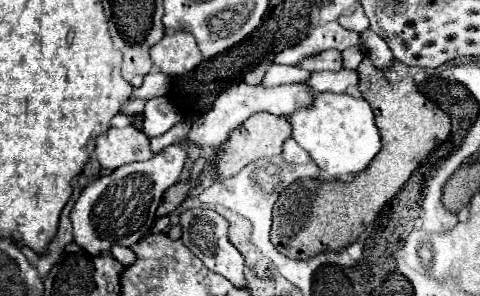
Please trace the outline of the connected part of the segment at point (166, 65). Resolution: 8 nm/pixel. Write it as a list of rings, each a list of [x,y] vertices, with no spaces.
[[[190,32],[166,34],[150,50],[150,56],[154,66],[168,76],[184,76],[202,62],[202,54]]]

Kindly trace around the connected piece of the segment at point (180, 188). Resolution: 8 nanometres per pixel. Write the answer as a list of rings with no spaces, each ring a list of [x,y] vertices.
[[[186,180],[186,182],[178,182],[176,186],[170,186],[170,188],[166,190],[164,198],[162,198],[162,204],[160,204],[160,208],[158,208],[158,216],[164,216],[164,214],[172,212],[172,210],[186,198],[188,190],[194,188],[196,184],[198,184],[198,180],[196,180],[196,182]]]

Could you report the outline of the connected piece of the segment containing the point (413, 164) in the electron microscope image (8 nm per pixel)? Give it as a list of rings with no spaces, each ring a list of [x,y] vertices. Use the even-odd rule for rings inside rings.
[[[364,60],[358,66],[358,74],[362,98],[372,106],[382,136],[380,156],[364,172],[356,174],[352,182],[328,184],[320,180],[298,180],[280,194],[274,204],[270,242],[288,258],[306,260],[324,250],[340,252],[356,242],[408,182],[418,164],[450,134],[448,114],[418,92],[410,66],[394,62],[390,70],[378,70],[370,60]]]

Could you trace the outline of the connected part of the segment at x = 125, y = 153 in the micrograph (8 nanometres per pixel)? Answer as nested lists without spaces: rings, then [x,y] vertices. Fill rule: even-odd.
[[[130,124],[124,128],[110,128],[106,134],[96,138],[96,158],[106,170],[130,162],[144,162],[152,156],[148,136]]]

